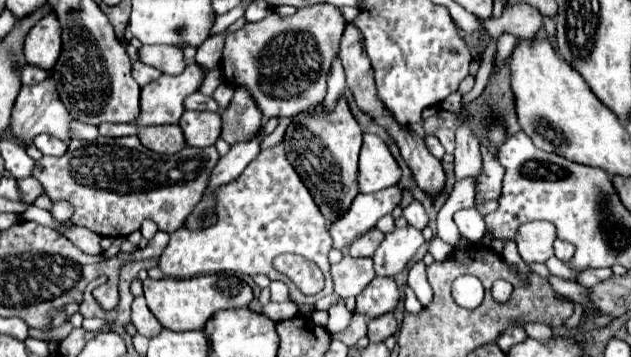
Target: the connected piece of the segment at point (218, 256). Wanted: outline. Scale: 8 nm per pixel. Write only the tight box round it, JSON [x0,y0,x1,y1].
[158,143,334,305]

